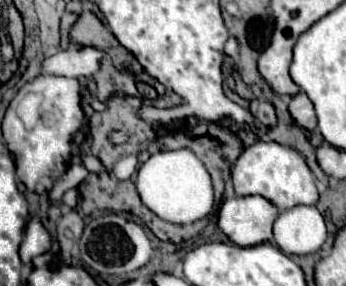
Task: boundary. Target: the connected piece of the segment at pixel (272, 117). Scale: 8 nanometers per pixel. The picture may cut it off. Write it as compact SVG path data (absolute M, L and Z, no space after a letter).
M252 99L248 111L250 111L250 113L254 115L254 119L256 119L260 125L264 125L264 127L274 127L276 121L278 121L278 119L276 119L276 113L274 113L274 107L272 107L272 103L268 103L268 101Z

